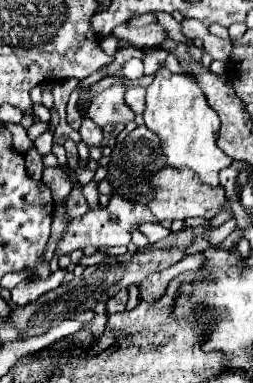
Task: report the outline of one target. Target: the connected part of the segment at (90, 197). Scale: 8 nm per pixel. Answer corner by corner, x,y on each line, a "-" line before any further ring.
92,180
86,185
82,185
83,195
85,196
90,209
95,209
99,205
98,184

